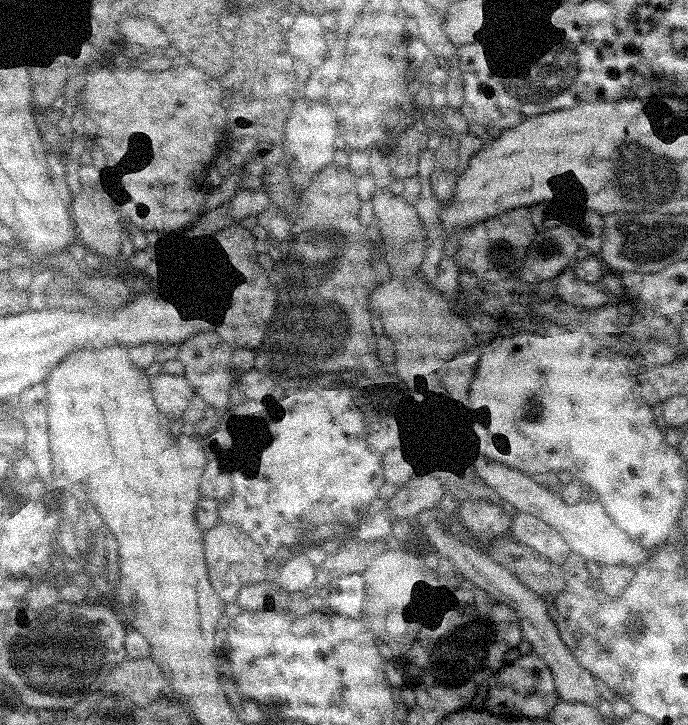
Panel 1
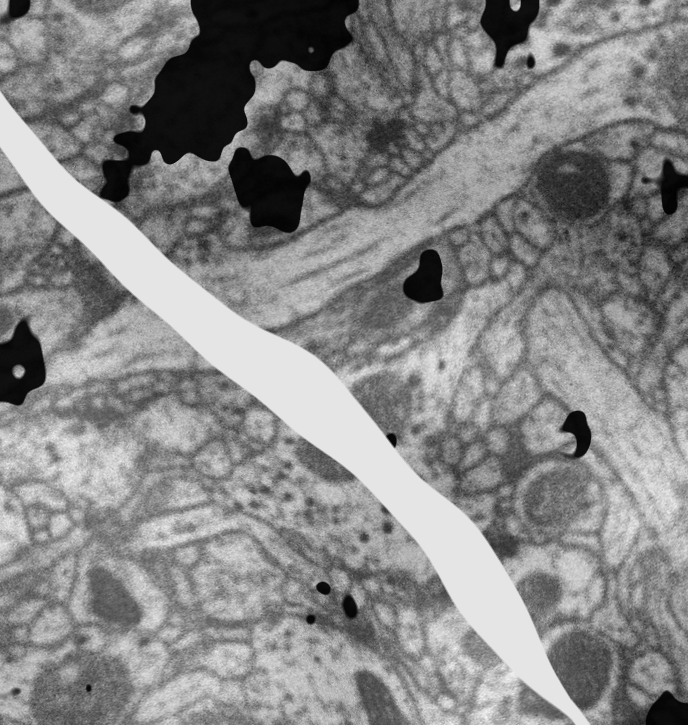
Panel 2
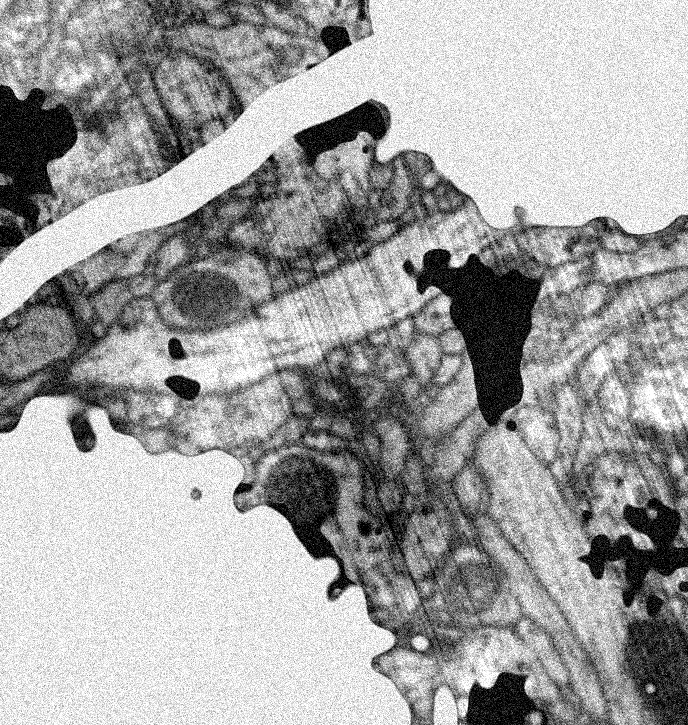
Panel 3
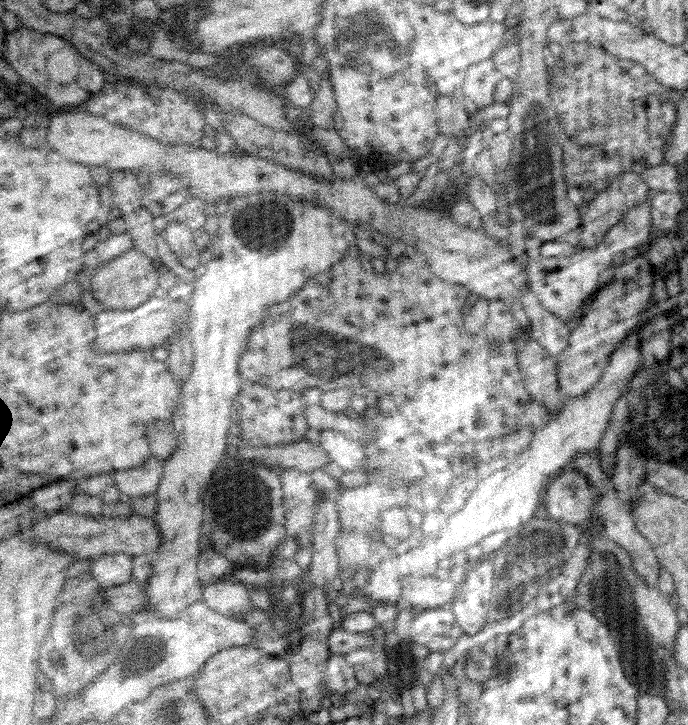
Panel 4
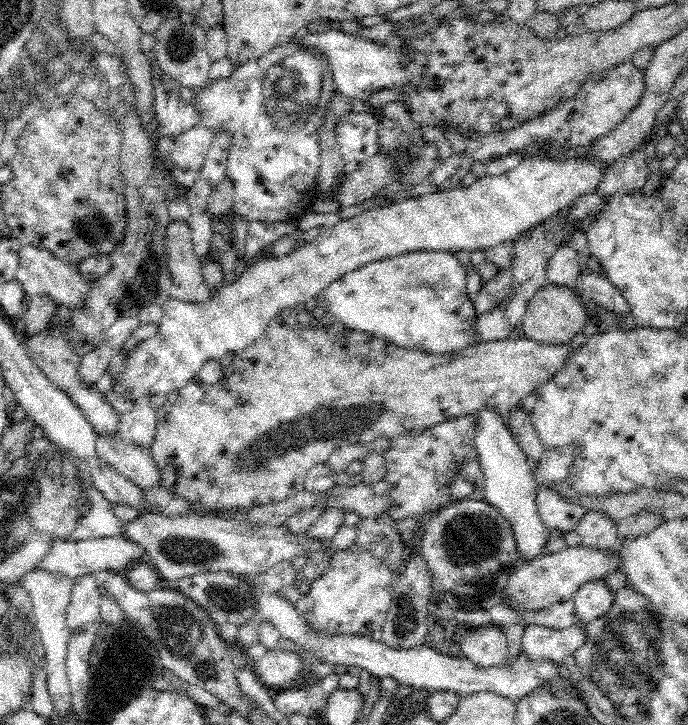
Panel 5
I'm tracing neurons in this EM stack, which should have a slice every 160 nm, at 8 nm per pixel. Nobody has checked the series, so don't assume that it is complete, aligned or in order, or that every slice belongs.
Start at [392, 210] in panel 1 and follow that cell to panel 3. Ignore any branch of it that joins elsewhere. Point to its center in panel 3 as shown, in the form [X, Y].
[424, 352]

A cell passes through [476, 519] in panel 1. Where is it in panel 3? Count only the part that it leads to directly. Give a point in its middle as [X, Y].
[469, 487]

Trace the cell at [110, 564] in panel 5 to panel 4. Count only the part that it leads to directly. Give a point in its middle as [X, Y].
[674, 480]

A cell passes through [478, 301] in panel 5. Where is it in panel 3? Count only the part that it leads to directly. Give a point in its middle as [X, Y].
[108, 302]

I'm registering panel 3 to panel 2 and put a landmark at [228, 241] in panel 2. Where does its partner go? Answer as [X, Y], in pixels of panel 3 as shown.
[169, 305]

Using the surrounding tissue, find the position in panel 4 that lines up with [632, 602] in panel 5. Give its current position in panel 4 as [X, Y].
[86, 573]

